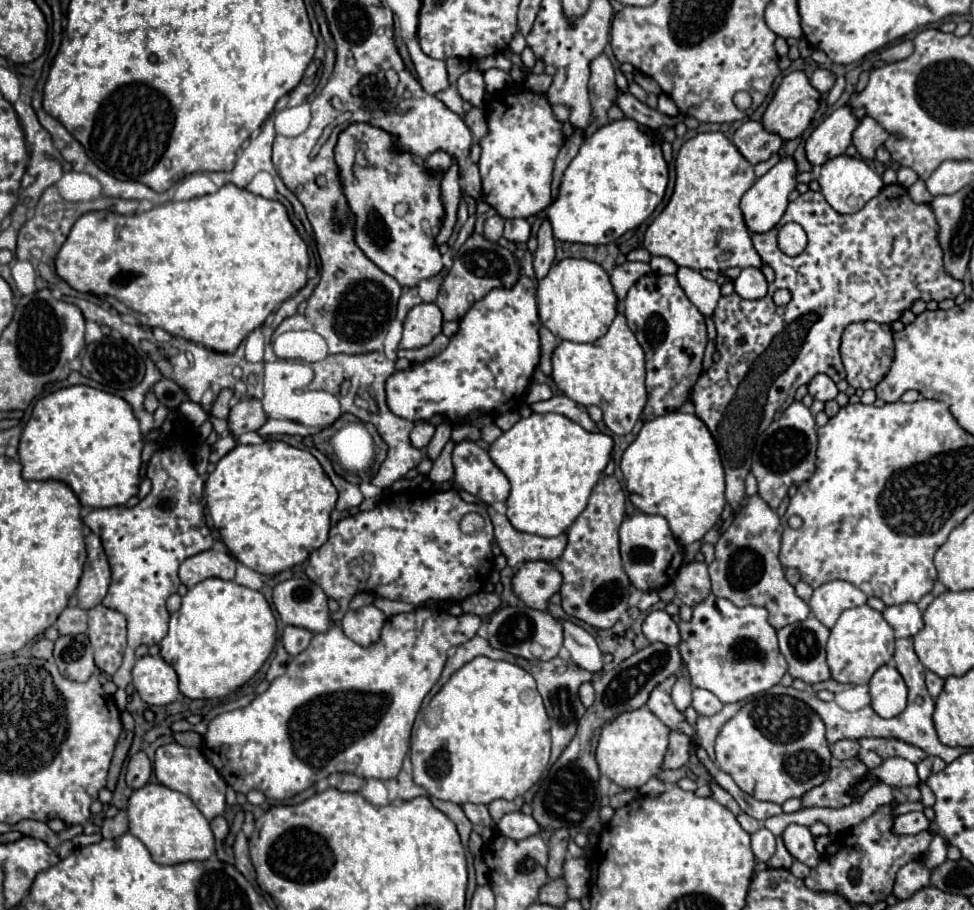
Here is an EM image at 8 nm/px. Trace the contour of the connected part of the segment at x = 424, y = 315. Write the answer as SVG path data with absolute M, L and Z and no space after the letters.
M422 303L410 309L404 319L400 349L420 349L442 331L442 311L436 303Z

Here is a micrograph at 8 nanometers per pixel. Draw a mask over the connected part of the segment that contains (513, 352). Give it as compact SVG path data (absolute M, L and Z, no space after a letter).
M520 277L512 289L490 291L464 315L458 333L450 339L450 345L440 355L424 363L412 363L412 367L396 371L386 381L386 401L390 411L408 421L428 421L432 415L444 415L452 423L462 421L472 411L480 411L482 415L502 415L506 411L516 411L524 405L526 389L540 359L538 329L540 319L532 279Z

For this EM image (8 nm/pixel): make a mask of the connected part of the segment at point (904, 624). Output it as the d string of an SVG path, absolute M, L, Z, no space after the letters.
M916 603L892 605L884 611L884 619L896 631L896 637L914 637L922 627L922 613Z

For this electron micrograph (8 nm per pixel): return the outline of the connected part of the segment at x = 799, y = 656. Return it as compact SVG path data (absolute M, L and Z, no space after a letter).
M814 617L778 629L780 653L786 657L788 673L794 679L810 685L830 679L830 667L826 663L828 637L830 629Z

